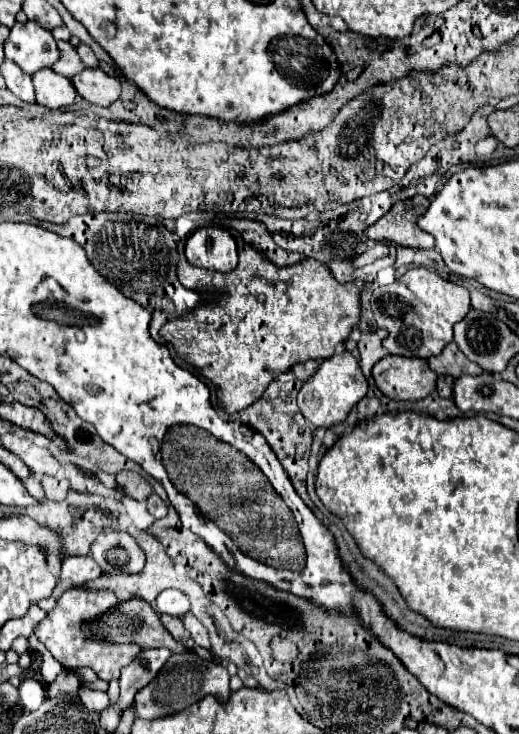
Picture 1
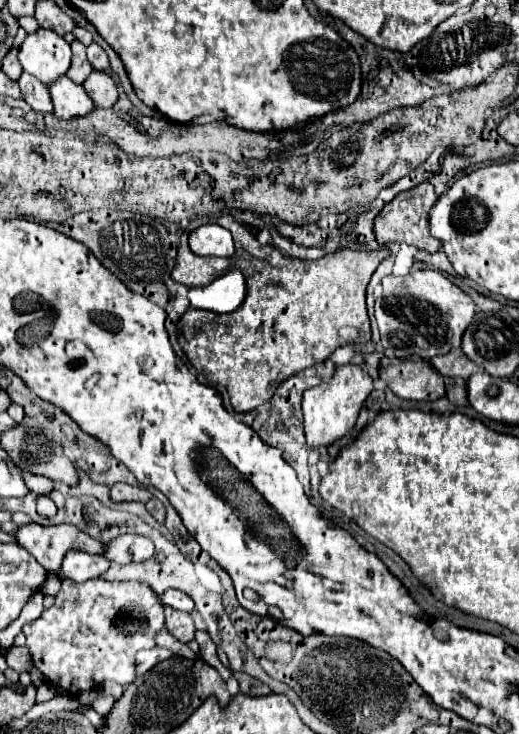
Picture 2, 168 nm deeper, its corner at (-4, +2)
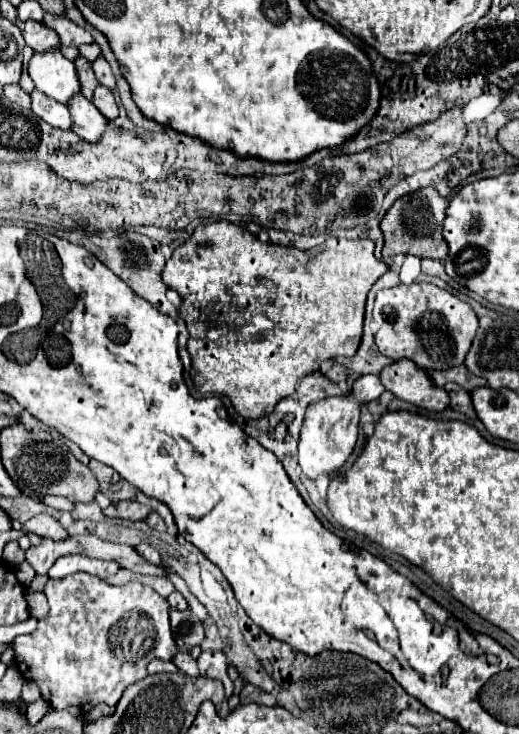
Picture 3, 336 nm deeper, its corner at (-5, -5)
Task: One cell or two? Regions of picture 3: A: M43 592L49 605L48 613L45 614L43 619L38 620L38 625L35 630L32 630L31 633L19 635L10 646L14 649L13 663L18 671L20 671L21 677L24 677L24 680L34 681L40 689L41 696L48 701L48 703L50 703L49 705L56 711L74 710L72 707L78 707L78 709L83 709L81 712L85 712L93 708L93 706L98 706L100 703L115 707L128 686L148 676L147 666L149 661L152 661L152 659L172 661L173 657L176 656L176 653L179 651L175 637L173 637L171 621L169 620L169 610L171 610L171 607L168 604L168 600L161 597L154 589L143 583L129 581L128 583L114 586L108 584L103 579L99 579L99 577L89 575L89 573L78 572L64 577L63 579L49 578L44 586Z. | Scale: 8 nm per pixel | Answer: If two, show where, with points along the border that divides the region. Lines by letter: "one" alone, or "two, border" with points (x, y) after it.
A: one

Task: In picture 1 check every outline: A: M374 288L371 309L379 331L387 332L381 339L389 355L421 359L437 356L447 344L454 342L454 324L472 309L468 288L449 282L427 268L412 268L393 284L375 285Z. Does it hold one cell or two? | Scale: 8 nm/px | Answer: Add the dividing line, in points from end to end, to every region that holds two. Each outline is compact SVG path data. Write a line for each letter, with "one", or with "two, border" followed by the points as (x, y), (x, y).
A: one

